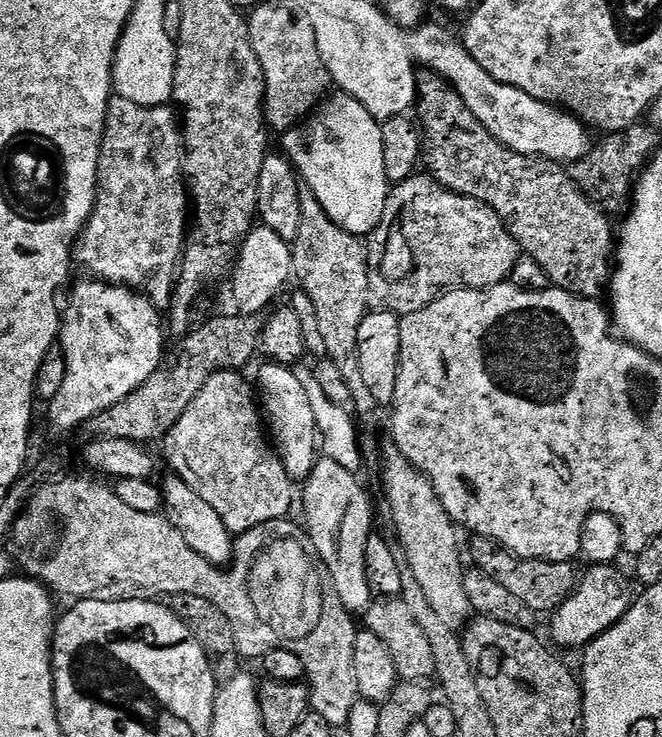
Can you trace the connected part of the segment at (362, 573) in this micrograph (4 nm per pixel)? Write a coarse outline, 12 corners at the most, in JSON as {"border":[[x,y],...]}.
{"border":[[343,461],[303,485],[309,543],[345,608],[374,600],[370,498]]}

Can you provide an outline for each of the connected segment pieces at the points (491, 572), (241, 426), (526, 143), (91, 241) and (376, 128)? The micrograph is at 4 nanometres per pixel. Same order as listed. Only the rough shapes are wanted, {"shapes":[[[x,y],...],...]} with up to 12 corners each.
{"shapes":[[[473,539],[472,560],[536,613],[575,595],[572,562],[523,560]],[[240,370],[162,441],[232,534],[285,518],[297,481]],[[444,48],[443,75],[494,139],[575,162],[589,129]],[[108,101],[93,277],[173,299],[190,224],[171,107]],[[329,95],[283,133],[287,159],[350,235],[384,219],[382,124]]]}

